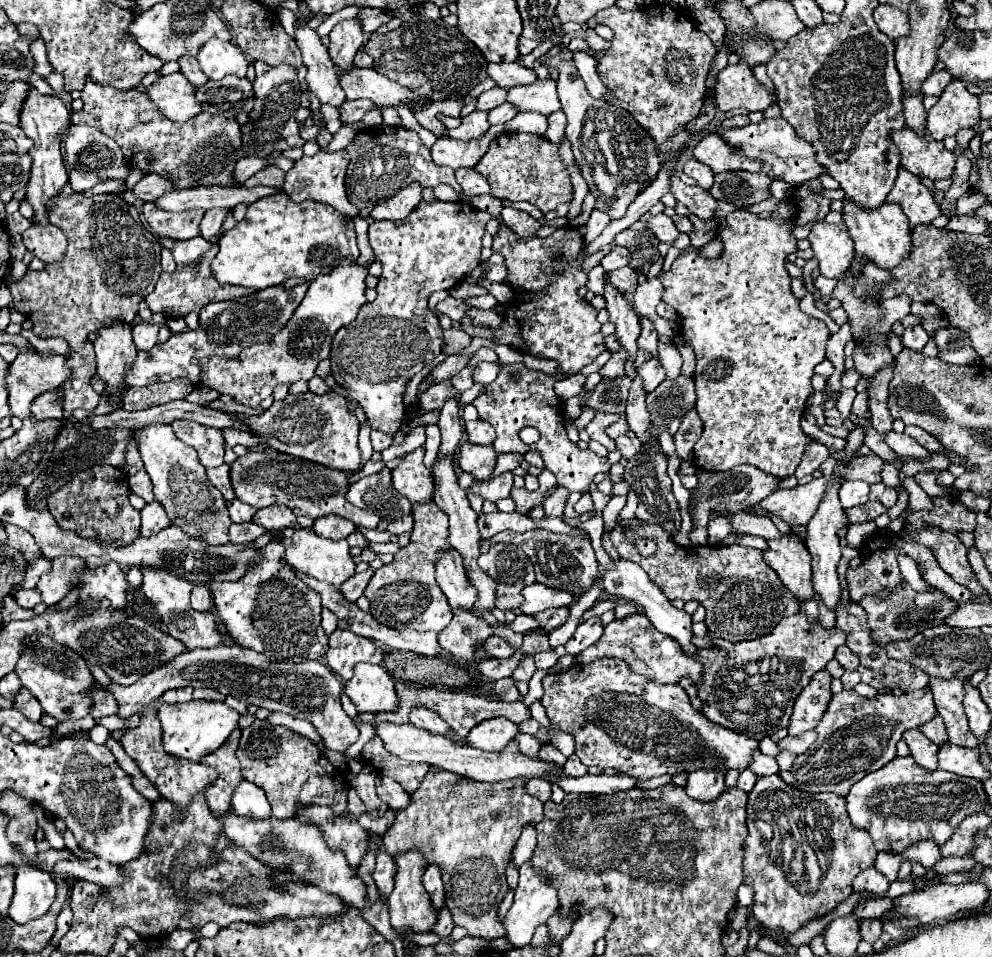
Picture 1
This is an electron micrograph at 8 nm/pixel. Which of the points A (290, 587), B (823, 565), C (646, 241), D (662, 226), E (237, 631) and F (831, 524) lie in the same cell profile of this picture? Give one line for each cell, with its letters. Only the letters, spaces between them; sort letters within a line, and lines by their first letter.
A E
B F
C
D

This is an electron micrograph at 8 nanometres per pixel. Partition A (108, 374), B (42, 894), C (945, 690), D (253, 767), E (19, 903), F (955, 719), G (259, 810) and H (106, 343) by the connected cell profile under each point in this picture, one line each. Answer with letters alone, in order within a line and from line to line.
A H
B E
C F
D
G

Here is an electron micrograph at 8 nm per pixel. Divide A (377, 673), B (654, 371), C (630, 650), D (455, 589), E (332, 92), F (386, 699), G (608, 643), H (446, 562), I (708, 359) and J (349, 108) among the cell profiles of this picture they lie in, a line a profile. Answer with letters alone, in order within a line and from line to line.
A F
B
C G
D H
E
I
J

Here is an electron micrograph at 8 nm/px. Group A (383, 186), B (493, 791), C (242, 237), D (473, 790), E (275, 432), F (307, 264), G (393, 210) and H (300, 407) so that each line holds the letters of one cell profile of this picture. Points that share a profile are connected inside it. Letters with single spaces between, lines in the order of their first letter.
A
B D
C F
E H
G

